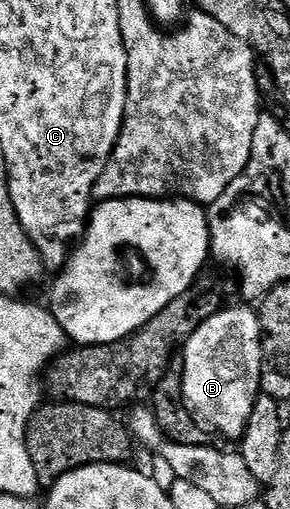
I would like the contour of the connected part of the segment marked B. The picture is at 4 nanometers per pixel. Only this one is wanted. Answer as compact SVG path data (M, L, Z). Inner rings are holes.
M225 307L220 312L215 313L210 319L206 319L206 323L202 323L202 327L198 327L198 331L194 331L194 335L190 335L190 339L182 346L182 357L184 353L184 362L182 368L184 371L184 404L188 410L192 412L193 417L199 419L209 430L221 433L224 437L233 437L239 439L243 437L246 431L246 423L250 423L250 411L254 411L254 403L261 397L262 390L260 388L260 376L262 375L262 335L260 334L260 319L257 310L252 307L244 307L248 309L231 309Z

